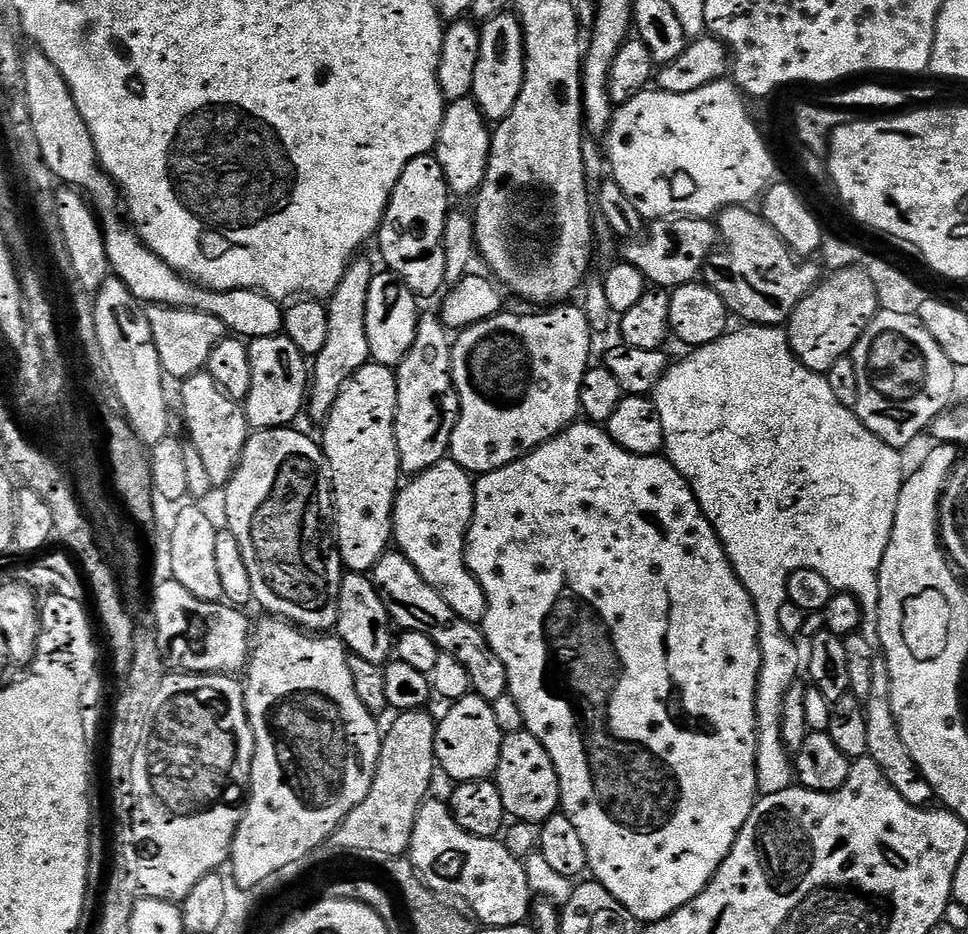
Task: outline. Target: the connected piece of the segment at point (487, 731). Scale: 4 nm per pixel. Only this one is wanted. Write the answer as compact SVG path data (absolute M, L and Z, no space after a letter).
M469 694L451 705L436 726L436 762L455 782L486 780L495 773L505 734L498 730L492 701Z

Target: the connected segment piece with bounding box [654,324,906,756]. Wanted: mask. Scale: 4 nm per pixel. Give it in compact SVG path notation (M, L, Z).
M748 324L735 330L724 333L722 338L714 342L704 344L700 348L691 349L685 360L669 363L663 376L654 389L654 399L658 418L662 418L662 430L664 431L663 455L682 474L682 478L692 488L696 495L698 506L702 514L714 526L716 537L722 542L724 552L732 564L736 577L746 586L750 598L756 607L758 614L758 626L760 627L760 677L756 687L756 756L762 756L762 742L764 736L779 734L782 736L782 706L786 702L786 694L797 683L796 676L796 643L793 637L782 634L778 626L778 610L786 603L788 595L788 576L794 570L818 570L826 582L836 592L849 592L864 611L864 623L862 634L867 640L875 641L878 633L878 606L880 605L880 567L882 558L886 554L886 546L890 542L890 534L894 530L894 514L898 510L898 498L906 479L904 472L904 460L901 449L892 448L882 438L878 438L856 417L855 411L842 402L830 390L830 382L827 375L810 370L804 363L796 358L788 341L787 331L783 327L774 324Z

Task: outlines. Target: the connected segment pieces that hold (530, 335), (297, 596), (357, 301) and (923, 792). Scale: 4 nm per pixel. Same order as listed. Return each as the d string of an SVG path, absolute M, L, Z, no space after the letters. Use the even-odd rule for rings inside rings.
M552 306L547 310L536 310L533 316L519 316L516 312L501 311L499 316L491 316L474 326L463 329L460 337L455 337L452 346L452 381L458 394L460 403L460 417L454 426L452 435L451 459L470 474L483 474L493 472L526 454L530 454L538 446L545 444L550 438L554 438L559 432L565 432L570 425L577 423L581 415L580 410L580 387L584 373L590 367L588 355L592 352L592 328L588 325L588 316L580 308L568 308L572 306Z
M295 427L286 428L266 428L256 430L251 433L246 442L246 446L240 455L240 461L236 467L232 481L225 484L222 489L224 495L224 516L228 519L227 531L238 538L238 546L242 549L242 559L246 562L246 570L250 573L250 586L252 587L252 599L258 605L265 608L267 615L272 618L279 618L295 624L298 628L303 628L309 634L328 634L335 629L338 618L338 594L340 593L340 578L342 575L342 565L340 563L340 553L335 547L324 548L324 540L320 537L320 471L323 473L326 468L324 449L319 443L316 444L304 432L295 432Z
M353 259L349 263L346 274L342 274L342 282L338 282L338 286L326 300L328 310L326 346L322 346L320 353L311 361L310 387L306 397L307 415L312 415L317 422L323 422L328 419L334 402L338 402L338 394L350 382L350 378L354 374L358 374L358 370L362 370L362 366L366 366L372 360L370 338L366 338L366 298L370 294L370 282L374 275L374 267L372 268L370 261L360 259Z
M876 655L874 664L871 667L870 698L864 704L866 714L866 746L868 756L874 762L878 762L878 770L886 774L890 786L906 798L916 808L931 805L934 800L934 793L930 782L918 770L910 750L906 750L906 742L902 742L902 734L898 730L898 722L894 718L892 709L892 699L890 698L890 674L888 673L888 663L885 662L883 655Z

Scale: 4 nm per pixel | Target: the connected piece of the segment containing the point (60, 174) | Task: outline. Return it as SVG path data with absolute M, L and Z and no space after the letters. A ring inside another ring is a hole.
M32 46L29 52L27 49L23 53L23 68L26 106L39 149L42 150L42 158L61 185L79 190L87 203L92 205L104 232L109 269L128 287L130 294L134 294L145 305L207 309L209 293L162 262L162 258L151 252L137 236L135 227L126 223L122 211L122 193L116 181L100 167L98 150L94 150L94 138L90 138L90 126L86 126L86 118L82 118L78 102L74 102L74 94L66 78L62 78L58 66L54 66L54 62L50 62L50 58L46 58L39 47Z

